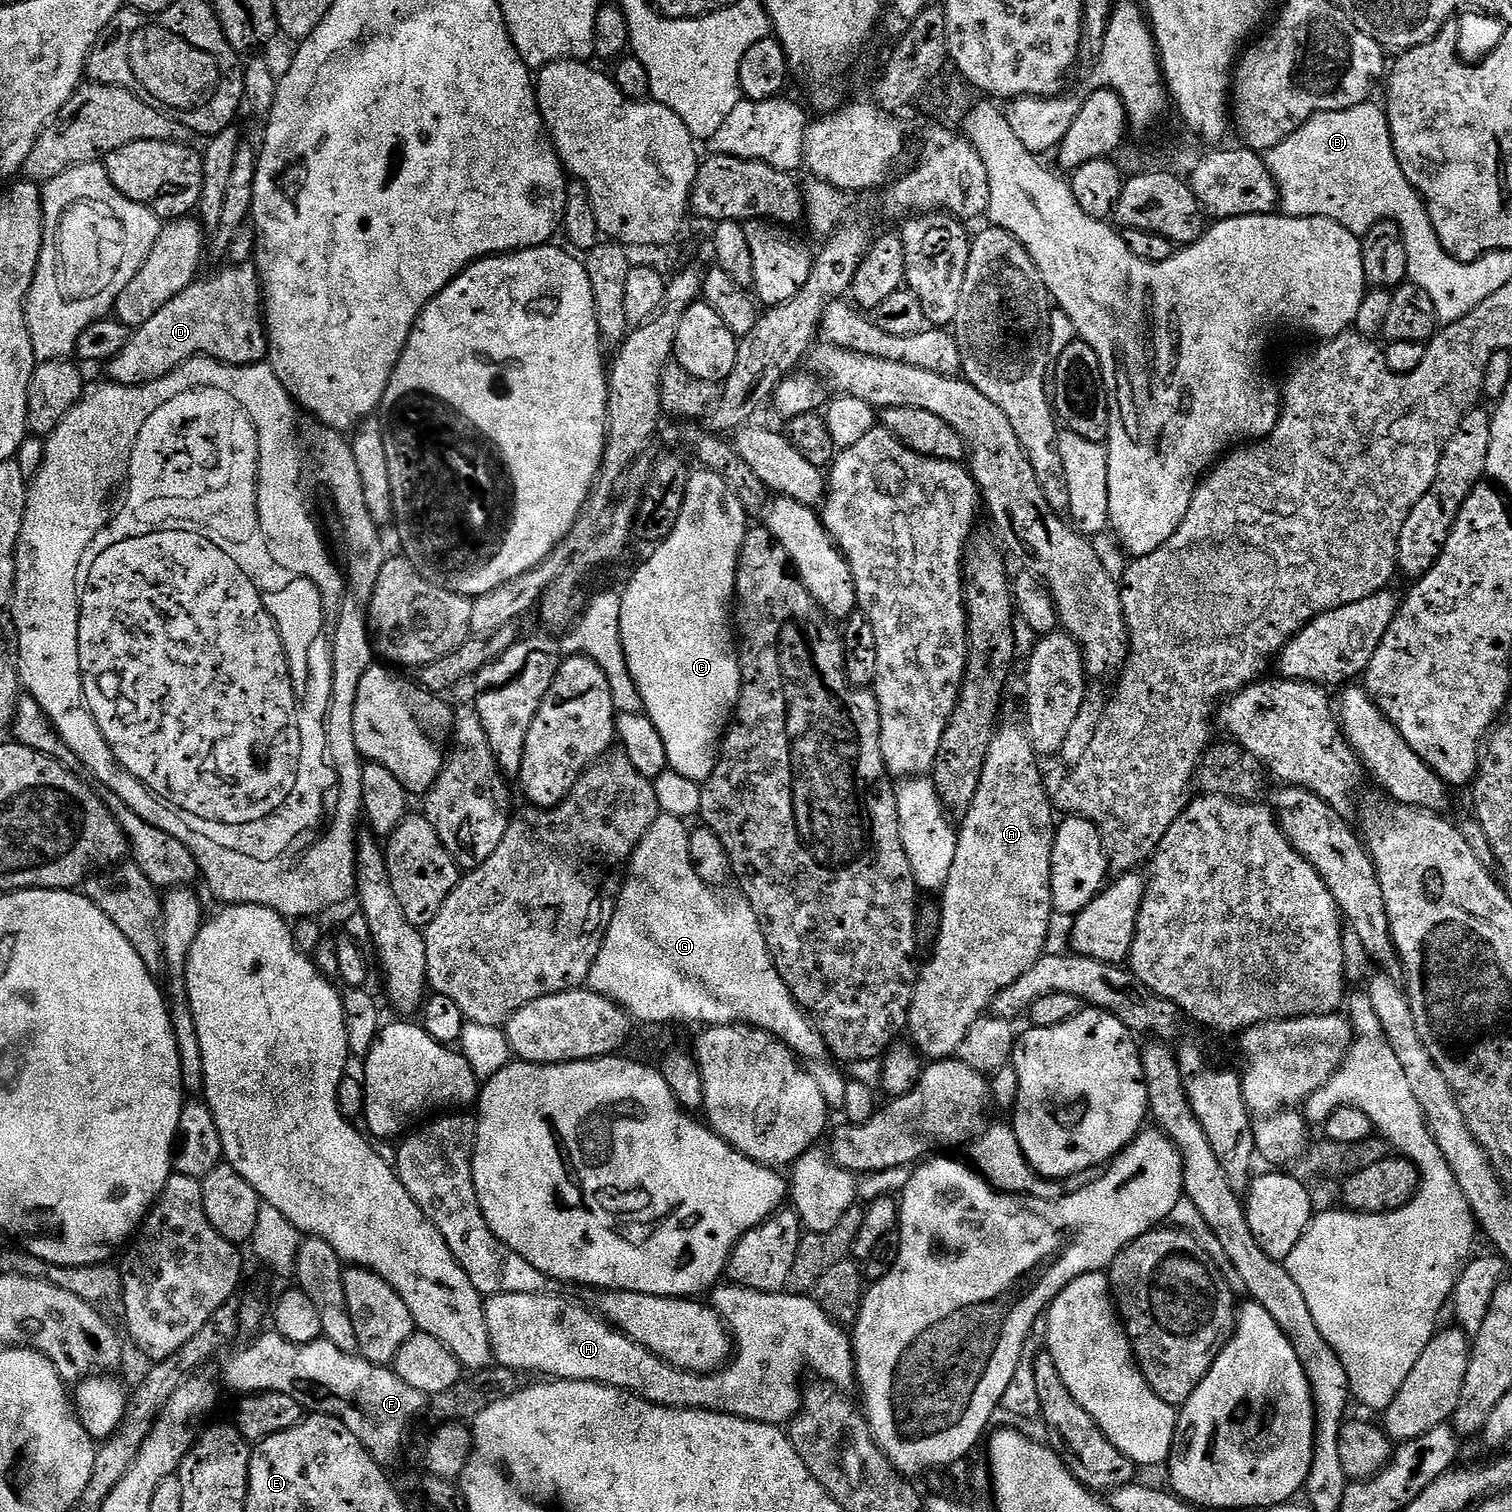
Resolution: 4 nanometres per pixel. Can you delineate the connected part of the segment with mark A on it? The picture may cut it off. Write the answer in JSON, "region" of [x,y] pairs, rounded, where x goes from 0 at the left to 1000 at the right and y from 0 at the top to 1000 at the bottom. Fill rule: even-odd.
{"region":[[[674,478],[657,483],[647,522],[640,536],[637,538],[636,542],[638,543],[634,545],[631,573],[628,573],[628,581],[626,581],[621,596],[622,617],[618,627],[616,628],[614,638],[608,641],[601,669],[600,685],[603,685],[602,688],[606,696],[614,702],[632,699],[640,680],[651,671],[657,660],[691,632],[693,610],[697,608],[694,573],[700,542],[696,540],[696,527],[690,522],[690,513],[685,504],[686,497]]]}

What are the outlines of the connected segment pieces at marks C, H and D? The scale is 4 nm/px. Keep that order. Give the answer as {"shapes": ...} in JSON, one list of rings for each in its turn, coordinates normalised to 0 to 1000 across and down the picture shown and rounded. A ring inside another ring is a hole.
{"shapes":[[[[468,311],[458,312],[455,316],[454,327],[451,332],[451,337],[448,340],[448,345],[446,351],[437,360],[431,363],[431,368],[418,381],[418,384],[411,389],[411,427],[414,433],[414,438],[417,440],[417,446],[422,454],[422,459],[425,459],[426,471],[430,478],[435,481],[440,494],[441,507],[452,515],[465,517],[470,515],[474,509],[474,504],[478,494],[478,490],[485,476],[487,465],[489,464],[489,457],[492,455],[491,443],[489,442],[489,432],[488,421],[485,417],[485,397],[487,396],[487,376],[489,374],[489,362],[496,349],[496,341],[490,333],[485,332],[485,327],[481,318],[475,313]]],[[[481,851],[481,852],[474,851],[474,858],[471,862],[476,867],[478,872],[481,875],[481,878],[484,880],[484,884],[487,886],[487,897],[479,903],[477,907],[471,907],[473,905],[476,905],[481,899],[481,896],[484,894],[484,889],[481,887],[481,881],[479,879],[479,876],[476,874],[476,870],[471,865],[468,865],[466,862],[460,862],[458,858],[445,858],[443,857],[431,857],[424,854],[412,854],[406,853],[405,854],[399,853],[396,855],[397,868],[407,878],[411,878],[415,884],[412,884],[410,881],[407,881],[399,873],[396,873],[389,865],[386,865],[384,862],[380,862],[378,860],[372,860],[370,857],[366,856],[331,856],[330,857],[322,858],[320,860],[320,868],[321,869],[321,880],[324,882],[324,890],[325,891],[325,899],[330,904],[339,905],[343,908],[350,909],[349,907],[358,907],[358,911],[367,911],[368,913],[390,913],[394,915],[400,915],[404,918],[410,918],[412,921],[417,921],[419,923],[423,923],[426,926],[429,926],[431,929],[437,929],[439,931],[460,931],[461,934],[477,934],[481,937],[489,937],[492,939],[501,939],[503,942],[512,942],[519,943],[523,940],[524,937],[529,933],[530,928],[530,915],[529,909],[535,905],[537,907],[540,907],[543,913],[552,917],[556,919],[564,917],[566,911],[566,898],[563,896],[563,883],[555,875],[550,872],[550,870],[545,868],[542,864],[539,859],[534,856],[522,856],[518,854],[502,854],[489,851]],[[434,897],[437,897],[439,899],[442,899],[447,905],[453,905],[455,907],[449,907],[447,905],[444,905],[439,899],[436,899]],[[458,907],[471,907],[469,910],[460,910]]],[[[164,173],[148,177],[141,183],[133,182],[112,200],[110,200],[98,213],[87,220],[83,229],[71,239],[71,251],[75,254],[90,257],[92,254],[99,254],[112,247],[118,242],[131,235],[137,235],[138,238],[145,238],[149,241],[161,241],[171,241],[177,235],[177,220],[175,218],[172,183],[169,181],[169,174]]]]}

